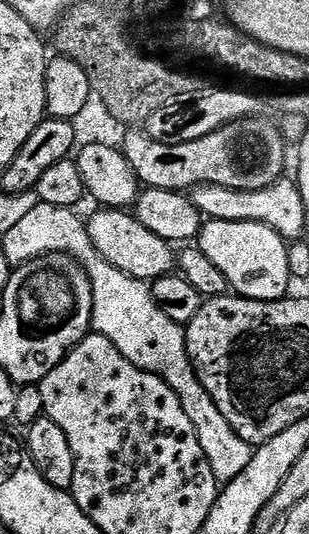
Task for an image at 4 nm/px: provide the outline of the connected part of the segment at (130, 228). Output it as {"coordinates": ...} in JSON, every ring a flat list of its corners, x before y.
{"coordinates":[[103,207,95,211,97,213,86,221,88,234,100,256,105,257,114,267,118,267,118,271,145,283,154,282,173,272,178,257,175,252,172,254,173,246,170,242,154,235,150,227,142,227,142,223,131,212]]}

